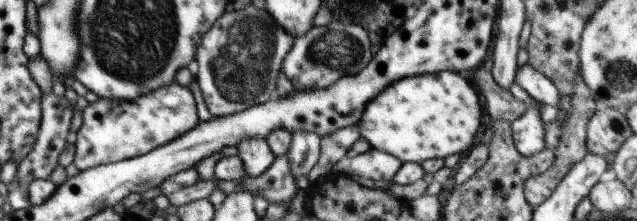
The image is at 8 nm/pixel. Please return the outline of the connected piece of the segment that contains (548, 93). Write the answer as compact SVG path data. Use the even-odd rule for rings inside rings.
M528 63L517 70L515 83L520 85L540 107L546 105L559 107L558 89L548 77L536 72L536 69L532 69Z

